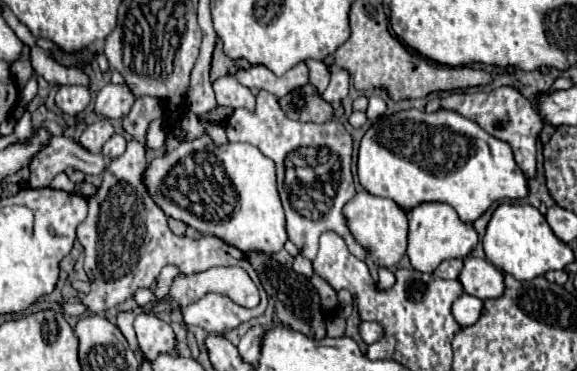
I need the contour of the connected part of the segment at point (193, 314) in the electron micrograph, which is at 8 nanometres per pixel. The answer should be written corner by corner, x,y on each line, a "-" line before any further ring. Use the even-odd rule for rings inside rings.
206,293
202,299
182,307
180,311
188,325
198,325
208,333
224,333
232,329
232,313
236,311
236,303
220,293

